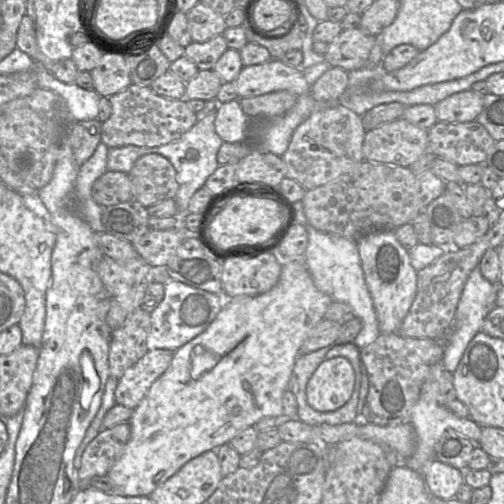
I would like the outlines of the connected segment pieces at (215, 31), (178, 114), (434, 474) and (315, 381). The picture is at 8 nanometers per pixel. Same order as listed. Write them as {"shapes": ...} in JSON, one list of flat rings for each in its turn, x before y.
{"shapes":[[[201,2,187,13,187,20,192,42,205,42,227,29,225,16]],[[131,84,126,89,110,96,109,100,112,113,101,127,101,142,109,148,126,145,162,146,182,136,199,119,199,115,189,107,188,100,160,96,150,86]],[[432,461,425,466,422,475,431,497,449,500,455,498,464,483,465,471]],[[344,357,323,361,306,386,308,405,319,412,332,412,345,405,355,387,355,373]]]}

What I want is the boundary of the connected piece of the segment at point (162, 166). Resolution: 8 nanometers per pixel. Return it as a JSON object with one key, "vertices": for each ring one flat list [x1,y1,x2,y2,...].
{"vertices":[[160,154,141,156,128,175,132,182,134,200,145,207,174,199,179,190,174,166]]}

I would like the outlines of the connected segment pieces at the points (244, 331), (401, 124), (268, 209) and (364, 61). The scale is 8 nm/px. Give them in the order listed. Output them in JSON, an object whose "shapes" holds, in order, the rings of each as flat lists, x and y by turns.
{"shapes":[[[278,251,275,255,282,261,279,282,270,291,257,296,226,298,226,305,213,322,174,352,168,369,133,409,128,422,130,439,108,473,113,493,128,497,149,496,193,458,228,444,235,435,262,418,284,415,282,397,288,390,300,348,308,333,325,319,333,301,316,287,304,259,283,260]],[[402,117,366,131,362,145,364,161,403,167,409,167,427,151,427,129,419,128]],[[235,197,224,203,221,210,213,215,203,230,207,244,217,251,254,244,267,240,286,217,286,210,277,202,253,197]],[[360,27,343,30,328,43,324,54,330,66,344,69,347,72,358,70,368,64,368,57,377,36,373,36]]]}

